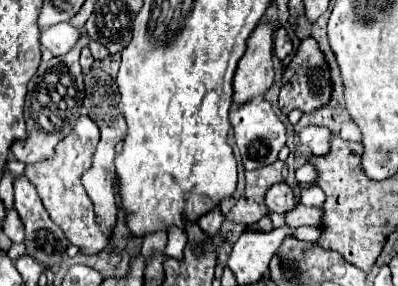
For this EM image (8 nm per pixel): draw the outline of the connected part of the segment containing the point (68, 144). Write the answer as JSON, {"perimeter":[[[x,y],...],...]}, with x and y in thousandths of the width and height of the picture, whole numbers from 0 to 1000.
{"perimeter":[[[204,406],[193,420],[183,462],[143,503],[133,552],[123,552],[118,566],[63,580],[63,615],[93,657],[128,769],[153,790],[153,804],[163,811],[163,825],[178,853],[198,860],[204,881],[224,888],[224,895],[249,888],[274,853],[274,832],[259,811],[249,811],[249,790],[244,790],[239,748],[234,748],[234,713],[204,643],[204,615],[229,587],[244,503],[249,503],[244,434],[224,406]]]}

